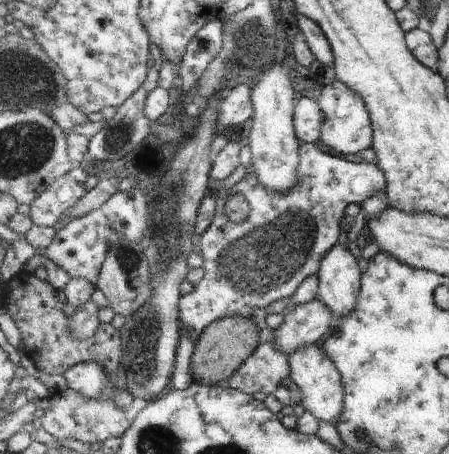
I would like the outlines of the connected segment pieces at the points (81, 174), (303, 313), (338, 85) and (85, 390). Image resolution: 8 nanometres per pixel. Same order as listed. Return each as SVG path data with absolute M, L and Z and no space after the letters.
M75 167L33 201L28 215L35 226L54 227L59 218L88 193L86 171L85 167Z
M317 296L303 304L298 304L293 310L289 311L285 317L284 322L278 329L274 330L275 337L265 337L269 341L273 339L273 344L279 352L291 356L293 352L299 352L305 346L311 344L321 343L324 338L332 331L332 323L334 322L331 310L327 308L327 304L321 301Z
M336 79L325 85L318 97L319 106L325 120L321 126L321 141L341 154L357 154L369 150L374 145L374 127L366 102L350 86Z
M84 362L73 366L64 374L70 388L90 398L109 398L113 400L119 408L129 408L133 402L133 394L127 389L121 390L115 384L111 384L109 374L103 370L101 364L97 362Z

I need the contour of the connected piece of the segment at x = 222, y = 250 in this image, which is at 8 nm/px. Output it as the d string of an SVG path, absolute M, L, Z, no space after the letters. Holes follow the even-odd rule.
M302 143L299 146L297 184L287 194L275 195L271 190L267 190L254 171L245 175L231 188L221 192L216 190L213 194L217 205L215 218L209 230L200 238L205 278L190 293L183 294L180 298L180 321L181 328L185 329L184 336L196 343L205 329L221 318L253 318L251 312L254 308L265 310L275 301L288 300L297 292L305 278L318 274L323 258L338 244L337 240L341 234L339 222L346 217L347 206L353 203L361 205L375 194L384 192L386 188L387 178L378 164L371 164L365 160L353 163L320 151L314 143ZM235 194L241 194L251 206L249 218L241 224L233 224L225 216L224 203Z

